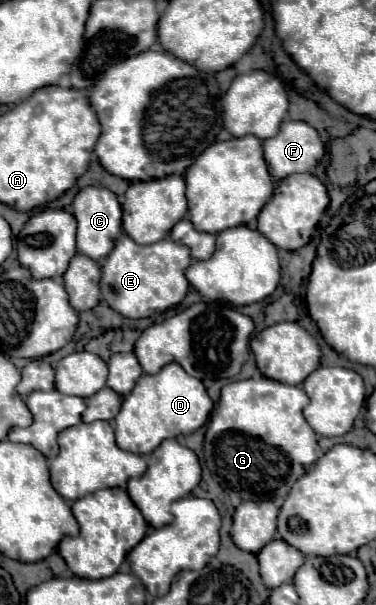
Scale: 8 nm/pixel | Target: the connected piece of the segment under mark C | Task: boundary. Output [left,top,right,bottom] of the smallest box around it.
[72,185,122,261]

